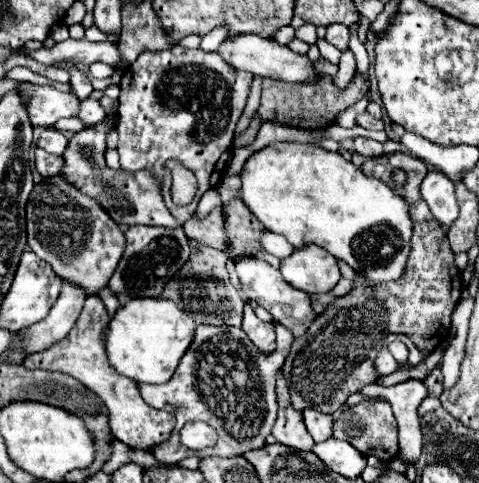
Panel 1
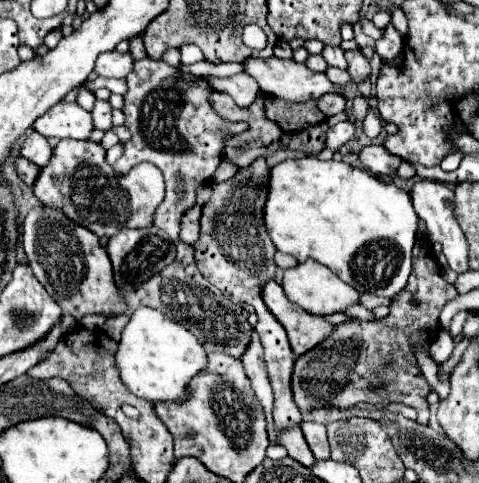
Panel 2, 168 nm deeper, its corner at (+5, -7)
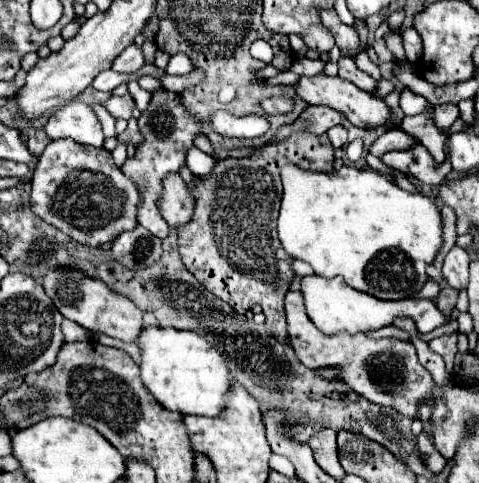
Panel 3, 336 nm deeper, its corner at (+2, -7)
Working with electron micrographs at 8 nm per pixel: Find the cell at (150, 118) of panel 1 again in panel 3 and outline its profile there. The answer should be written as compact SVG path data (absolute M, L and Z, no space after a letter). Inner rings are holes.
M162 90L152 94L152 102L142 112L138 126L144 134L144 144L136 148L136 156L128 158L122 172L138 186L140 202L138 202L138 224L150 230L158 238L168 236L168 224L162 220L160 212L156 210L156 200L162 190L162 176L170 172L178 172L182 164L186 164L186 150L192 146L192 138L200 134L198 122L182 108L182 102L178 100L178 94Z

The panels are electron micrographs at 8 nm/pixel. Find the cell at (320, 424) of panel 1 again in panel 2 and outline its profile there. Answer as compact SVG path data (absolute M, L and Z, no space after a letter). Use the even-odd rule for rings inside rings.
M301 422L301 430L303 430L303 436L305 436L311 452L315 454L315 458L327 460L329 458L329 440L327 440L325 426L315 424L315 422Z

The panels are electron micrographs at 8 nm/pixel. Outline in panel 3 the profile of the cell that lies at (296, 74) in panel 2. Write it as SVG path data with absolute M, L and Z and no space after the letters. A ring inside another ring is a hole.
M318 74L314 78L306 78L302 76L298 84L294 84L294 90L298 92L298 96L302 96L302 100L306 104L320 104L320 106L328 106L328 108L334 108L338 110L342 116L346 116L354 126L358 128L380 128L380 126L388 126L390 124L390 108L386 106L384 100L360 90L358 86L354 86L352 82L348 80L342 80L340 76L336 78L330 78L326 74Z

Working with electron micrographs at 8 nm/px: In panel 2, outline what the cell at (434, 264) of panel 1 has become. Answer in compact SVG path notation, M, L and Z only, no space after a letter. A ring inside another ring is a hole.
M419 220L417 242L413 246L413 270L407 286L391 300L389 316L381 320L357 320L351 318L337 324L323 344L301 354L295 360L291 390L293 400L301 412L313 412L315 408L353 408L359 402L381 404L381 402L403 402L417 410L417 422L429 422L427 394L431 392L413 352L413 346L425 346L429 350L433 338L439 332L439 314L443 306L457 296L453 284L449 284L431 250L427 228ZM389 356L397 362L393 368L383 364ZM379 378L379 386L371 386L371 380Z

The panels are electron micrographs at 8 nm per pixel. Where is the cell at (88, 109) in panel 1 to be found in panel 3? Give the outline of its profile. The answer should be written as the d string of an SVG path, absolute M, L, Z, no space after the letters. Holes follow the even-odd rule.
M130 94L118 98L118 96L112 96L110 100L104 102L104 108L114 116L114 118L124 118L124 120L130 120L132 118L132 110L136 108L134 100Z

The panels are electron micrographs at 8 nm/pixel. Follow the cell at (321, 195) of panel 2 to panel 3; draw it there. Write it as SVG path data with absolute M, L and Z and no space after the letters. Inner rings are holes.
M288 164L282 168L284 198L278 216L278 238L282 248L308 262L316 274L334 278L344 276L346 284L382 300L402 300L414 296L428 282L426 266L434 264L442 250L442 214L424 194L412 194L374 170L356 170L344 166L342 172L302 172Z

